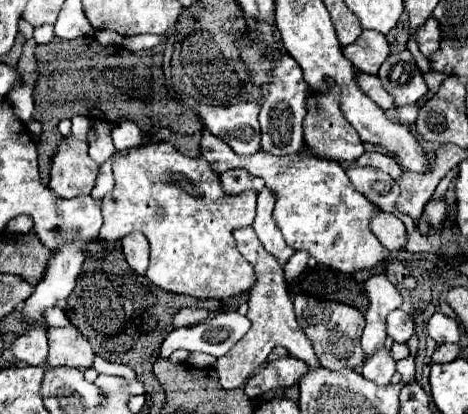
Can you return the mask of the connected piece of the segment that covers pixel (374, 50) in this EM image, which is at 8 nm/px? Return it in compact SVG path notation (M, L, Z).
M363 30L363 34L343 48L345 58L365 74L377 74L383 60L389 56L387 38L375 30Z

